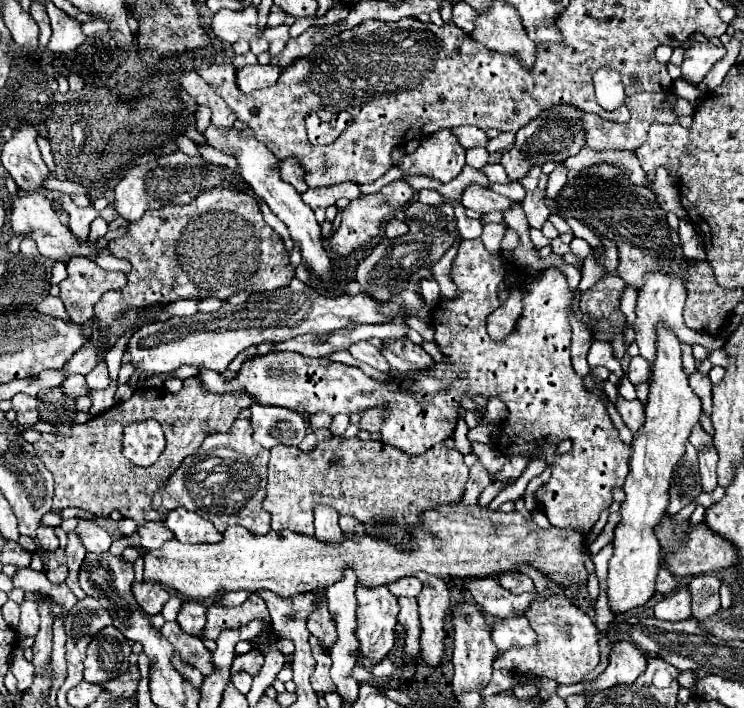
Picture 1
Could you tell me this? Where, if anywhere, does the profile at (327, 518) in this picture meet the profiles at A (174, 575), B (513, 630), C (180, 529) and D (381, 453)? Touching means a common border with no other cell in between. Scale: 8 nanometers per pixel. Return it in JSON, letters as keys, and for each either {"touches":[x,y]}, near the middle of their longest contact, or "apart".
{"A":{"touches":[328,543]},"B":"apart","C":"apart","D":{"touches":[313,514]}}

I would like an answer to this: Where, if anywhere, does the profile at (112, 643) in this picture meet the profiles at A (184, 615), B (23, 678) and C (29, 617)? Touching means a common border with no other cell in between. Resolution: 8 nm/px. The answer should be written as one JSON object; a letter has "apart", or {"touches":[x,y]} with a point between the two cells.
{"A":"apart","B":"apart","C":"apart"}

